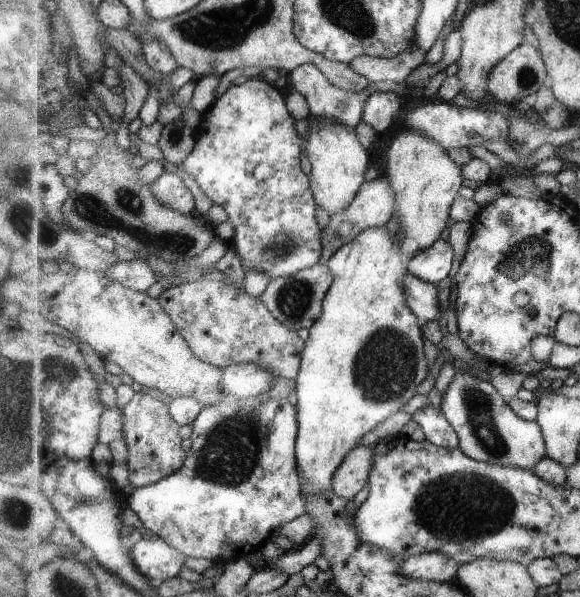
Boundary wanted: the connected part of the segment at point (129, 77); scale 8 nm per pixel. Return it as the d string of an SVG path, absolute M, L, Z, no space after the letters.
M122 61L116 71L120 77L120 84L124 88L123 94L127 100L127 112L123 116L123 124L128 127L131 122L138 120L139 112L141 112L146 99L149 97L150 85L127 62Z

